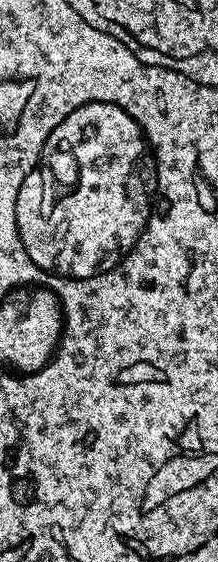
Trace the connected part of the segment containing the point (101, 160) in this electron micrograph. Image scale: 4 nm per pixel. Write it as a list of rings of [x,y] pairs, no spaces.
[[[92,102],[91,104],[85,104],[84,106],[80,106],[76,110],[72,110],[72,114],[68,114],[68,118],[64,118],[58,126],[54,129],[54,131],[50,132],[50,137],[46,140],[46,147],[42,149],[42,157],[38,159],[38,164],[34,169],[26,175],[24,178],[24,182],[20,186],[20,194],[17,196],[18,205],[16,206],[16,222],[18,223],[18,236],[22,240],[22,245],[24,246],[24,250],[28,254],[28,258],[30,259],[31,265],[35,269],[38,268],[42,272],[55,272],[56,275],[62,276],[61,278],[69,278],[71,280],[87,280],[89,276],[96,276],[99,272],[105,272],[108,268],[115,268],[120,261],[122,261],[123,256],[126,255],[127,252],[133,248],[134,243],[138,241],[138,237],[142,235],[142,231],[146,229],[146,221],[149,220],[150,214],[152,211],[152,200],[150,204],[150,192],[152,196],[152,189],[156,184],[156,172],[153,167],[150,168],[146,164],[138,164],[142,160],[142,155],[148,152],[148,144],[144,139],[144,133],[142,128],[134,119],[129,116],[128,113],[124,111],[123,108],[119,104],[109,104],[108,102]]]

